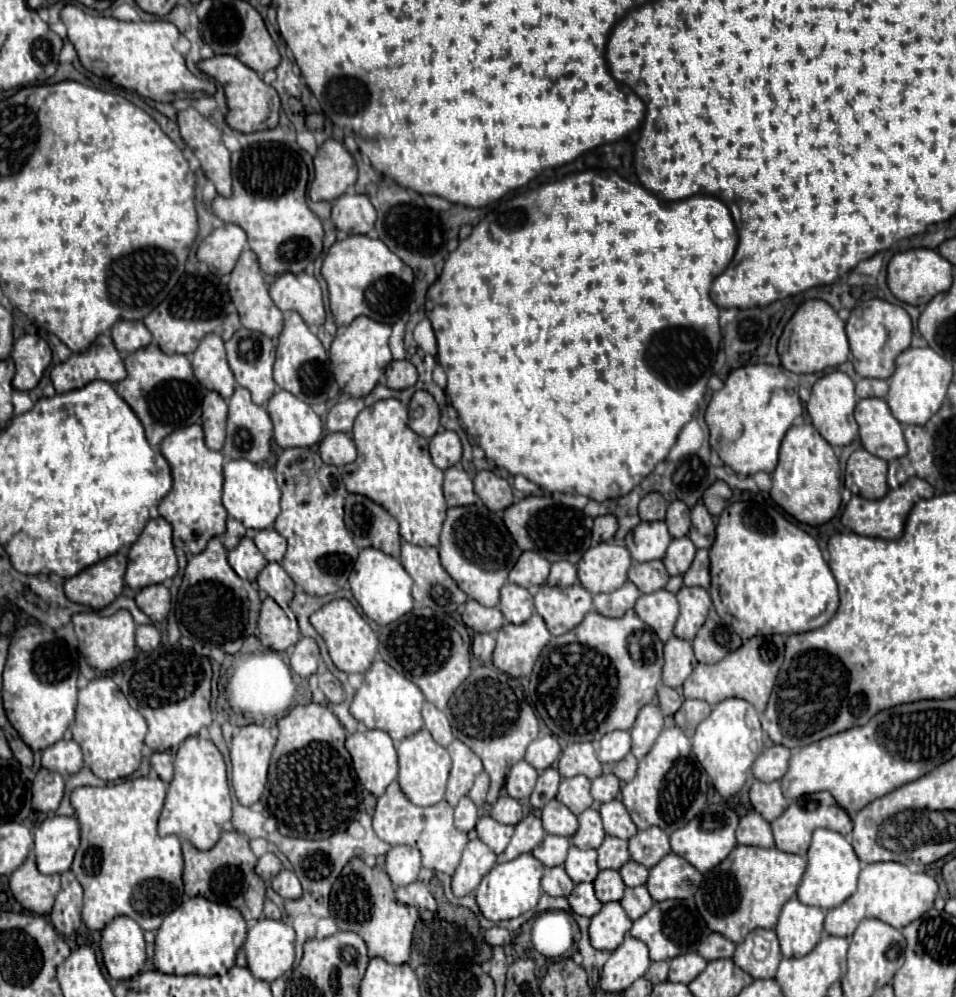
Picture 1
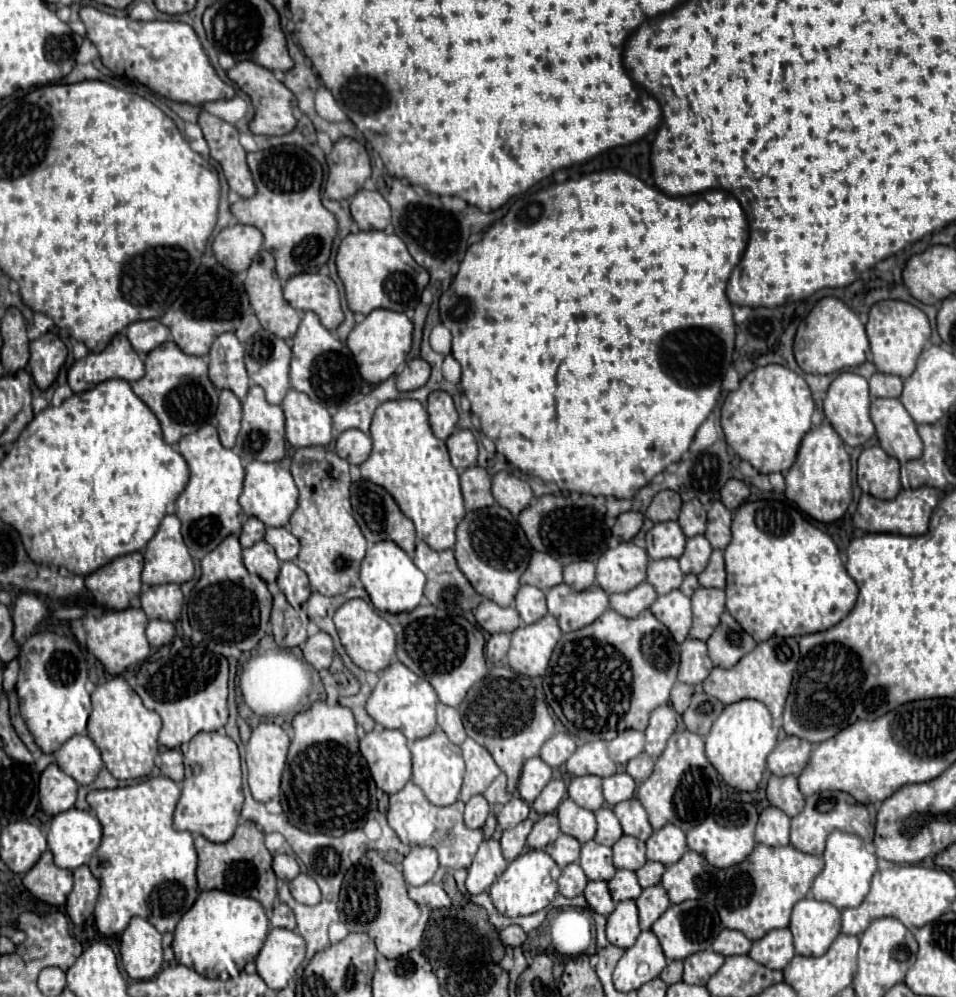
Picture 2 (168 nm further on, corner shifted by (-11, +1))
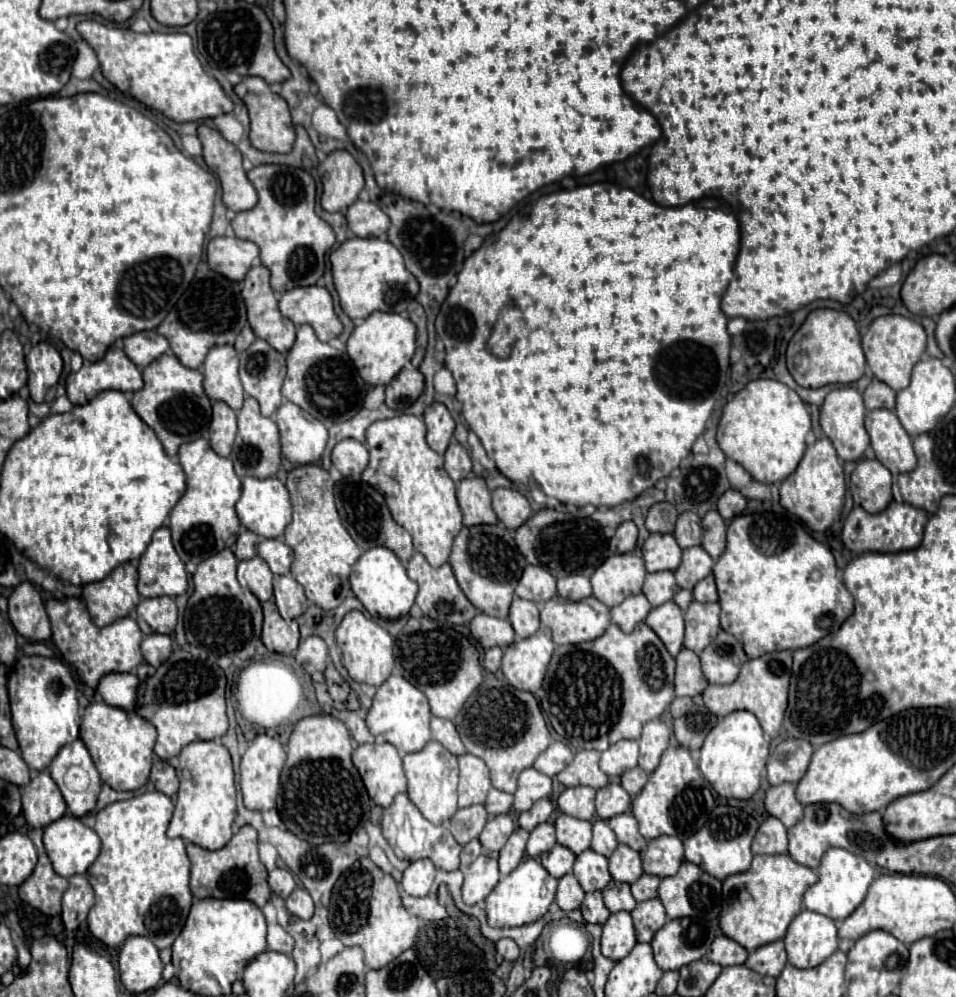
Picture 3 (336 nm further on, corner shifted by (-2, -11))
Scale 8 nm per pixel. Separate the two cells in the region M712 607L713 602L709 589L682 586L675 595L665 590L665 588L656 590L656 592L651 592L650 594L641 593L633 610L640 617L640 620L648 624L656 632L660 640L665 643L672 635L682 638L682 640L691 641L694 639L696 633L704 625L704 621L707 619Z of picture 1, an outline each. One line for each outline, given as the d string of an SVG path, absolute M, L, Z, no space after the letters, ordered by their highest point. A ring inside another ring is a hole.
M682 586L675 595L679 602L679 616L673 636L691 641L704 625L713 607L709 589Z
M661 588L650 594L641 593L633 610L663 643L672 637L679 616L679 602L672 592Z

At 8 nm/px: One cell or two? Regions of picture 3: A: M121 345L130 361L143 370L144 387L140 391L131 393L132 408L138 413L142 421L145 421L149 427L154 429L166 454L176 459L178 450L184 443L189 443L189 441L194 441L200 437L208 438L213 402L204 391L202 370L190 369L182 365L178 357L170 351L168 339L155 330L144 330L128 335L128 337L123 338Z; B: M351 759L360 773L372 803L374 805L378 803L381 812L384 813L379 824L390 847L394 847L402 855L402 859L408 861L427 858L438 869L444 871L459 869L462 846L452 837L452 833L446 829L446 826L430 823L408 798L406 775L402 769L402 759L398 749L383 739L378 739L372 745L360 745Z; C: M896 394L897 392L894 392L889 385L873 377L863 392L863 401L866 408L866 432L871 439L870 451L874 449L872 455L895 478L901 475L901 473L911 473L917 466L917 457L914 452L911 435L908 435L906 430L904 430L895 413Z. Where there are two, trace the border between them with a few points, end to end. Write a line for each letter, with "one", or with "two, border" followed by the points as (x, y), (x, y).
A: two, border (169, 351), (163, 352), (142, 369)
B: two, border (406, 793), (399, 793), (387, 807), (381, 809)
C: two, border (866, 411), (873, 408), (888, 408), (894, 411)

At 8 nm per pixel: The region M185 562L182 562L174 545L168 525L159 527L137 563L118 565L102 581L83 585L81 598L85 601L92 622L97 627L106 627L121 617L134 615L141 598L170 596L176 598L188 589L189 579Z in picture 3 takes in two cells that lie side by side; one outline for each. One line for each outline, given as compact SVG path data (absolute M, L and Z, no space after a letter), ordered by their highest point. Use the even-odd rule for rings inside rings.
M168 525L159 527L136 563L139 573L137 591L141 598L176 598L188 589L189 579L174 545Z
M136 563L118 565L102 581L83 585L81 598L85 601L92 622L97 627L106 627L121 617L134 615L141 596L137 591L139 573Z

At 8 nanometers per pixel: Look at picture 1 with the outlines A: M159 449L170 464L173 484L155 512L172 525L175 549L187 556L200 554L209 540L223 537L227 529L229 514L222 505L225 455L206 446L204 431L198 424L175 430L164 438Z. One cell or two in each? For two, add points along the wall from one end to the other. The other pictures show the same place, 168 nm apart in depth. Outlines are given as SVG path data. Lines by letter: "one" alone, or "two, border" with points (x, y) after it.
A: one

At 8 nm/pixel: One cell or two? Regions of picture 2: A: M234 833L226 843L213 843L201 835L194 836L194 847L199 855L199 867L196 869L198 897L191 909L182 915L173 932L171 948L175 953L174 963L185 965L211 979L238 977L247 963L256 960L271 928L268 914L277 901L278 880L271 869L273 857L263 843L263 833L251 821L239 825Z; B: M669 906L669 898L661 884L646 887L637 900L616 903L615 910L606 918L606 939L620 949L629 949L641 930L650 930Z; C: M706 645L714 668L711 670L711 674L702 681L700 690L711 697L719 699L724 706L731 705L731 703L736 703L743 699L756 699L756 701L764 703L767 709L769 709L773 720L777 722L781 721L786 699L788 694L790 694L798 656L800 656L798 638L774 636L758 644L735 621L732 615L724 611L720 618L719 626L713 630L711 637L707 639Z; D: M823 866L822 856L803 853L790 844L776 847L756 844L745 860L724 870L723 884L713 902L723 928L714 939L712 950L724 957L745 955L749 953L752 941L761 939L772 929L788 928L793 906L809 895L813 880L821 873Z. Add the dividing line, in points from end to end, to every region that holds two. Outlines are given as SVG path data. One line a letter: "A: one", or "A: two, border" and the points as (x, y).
A: two, border (198, 892), (218, 889), (233, 894), (250, 896), (268, 913)
B: two, border (635, 900), (638, 922), (642, 929)
C: two, border (757, 643), (732, 666), (728, 668), (714, 667)
D: two, border (723, 927), (740, 930), (751, 941)

